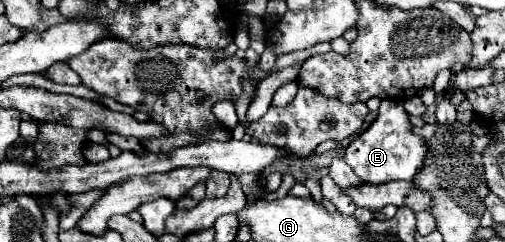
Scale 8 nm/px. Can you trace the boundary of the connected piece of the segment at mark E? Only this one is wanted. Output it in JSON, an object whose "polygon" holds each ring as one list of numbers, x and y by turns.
{"polygon":[[383,100,375,122,347,146,343,158,363,182,391,182,401,178,413,180,415,174,423,168,425,156,427,148,423,138,411,132,409,114,405,112,403,104]]}

